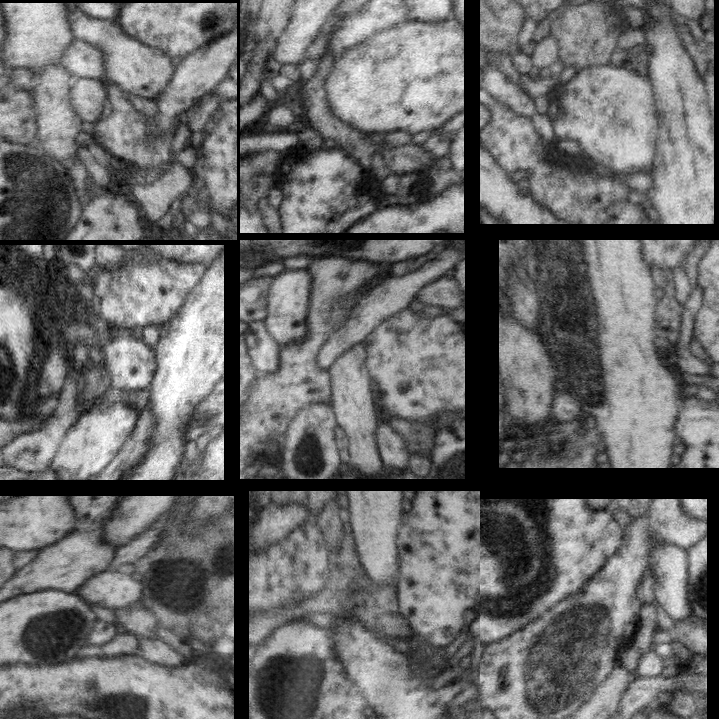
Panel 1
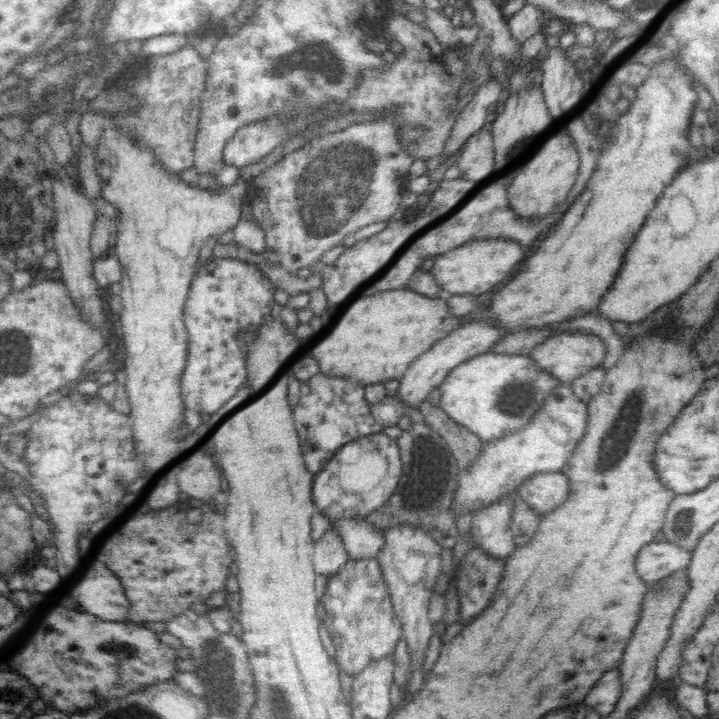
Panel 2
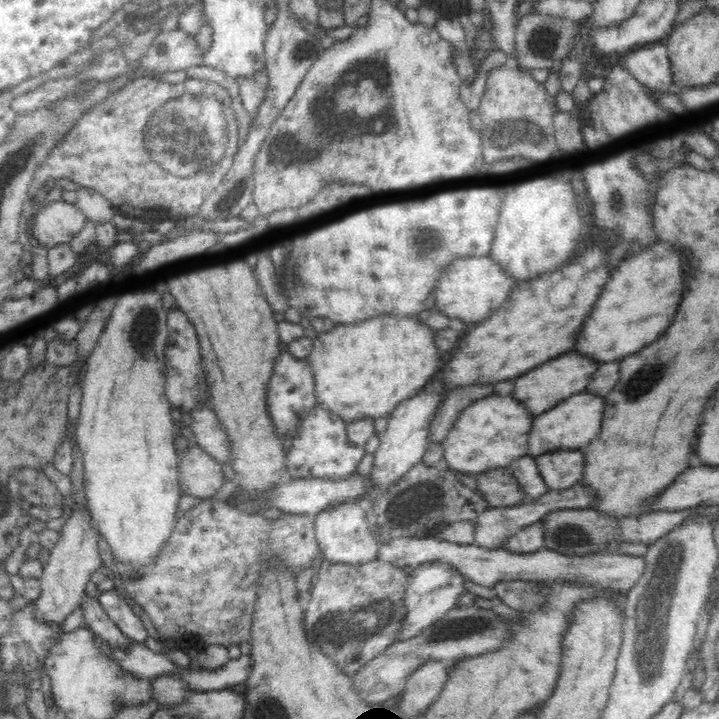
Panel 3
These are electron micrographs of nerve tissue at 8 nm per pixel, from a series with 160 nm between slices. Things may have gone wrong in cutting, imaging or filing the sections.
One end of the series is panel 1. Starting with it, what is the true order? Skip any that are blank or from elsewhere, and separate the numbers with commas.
1, 2, 3

